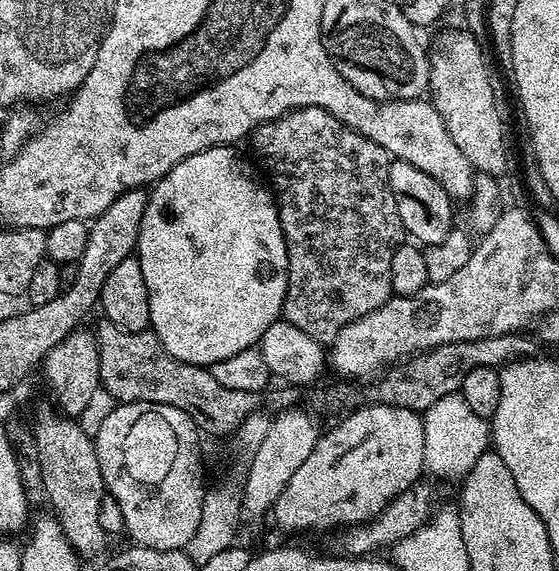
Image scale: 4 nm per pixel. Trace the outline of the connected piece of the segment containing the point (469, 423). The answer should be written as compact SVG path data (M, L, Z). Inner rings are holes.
M461 394L440 398L440 402L436 402L436 406L432 406L424 413L421 421L424 426L424 450L420 453L421 467L425 471L427 468L432 475L439 476L442 480L448 479L449 476L465 477L466 473L472 470L476 458L480 458L480 454L484 454L491 447L491 425L476 414L472 414L472 409L468 406L468 402L464 402Z

